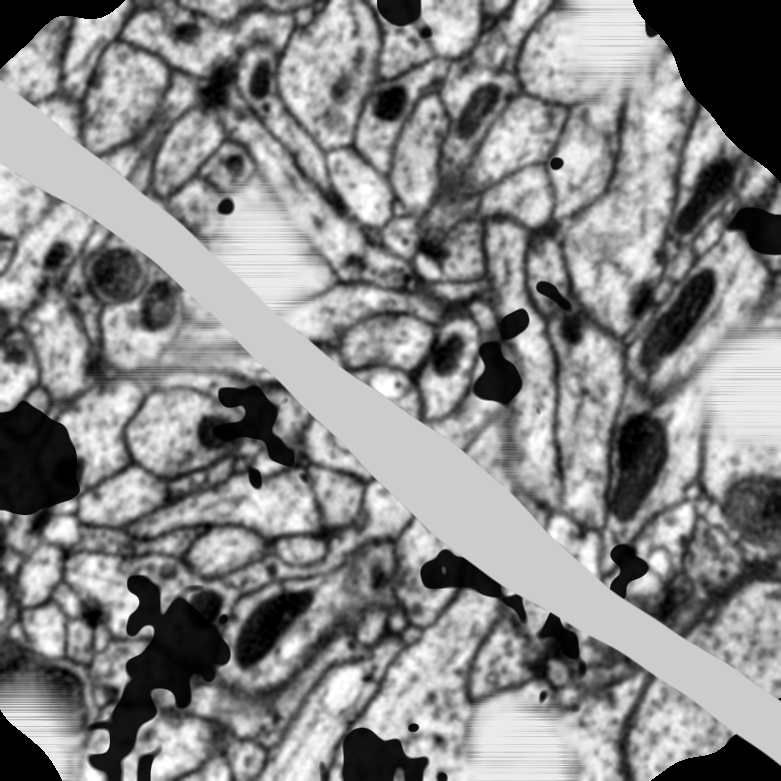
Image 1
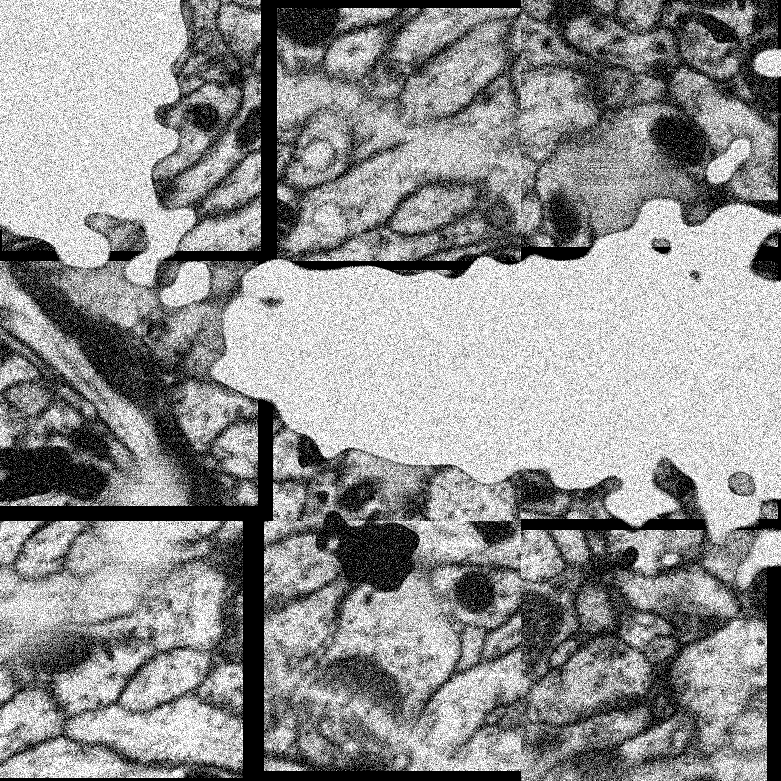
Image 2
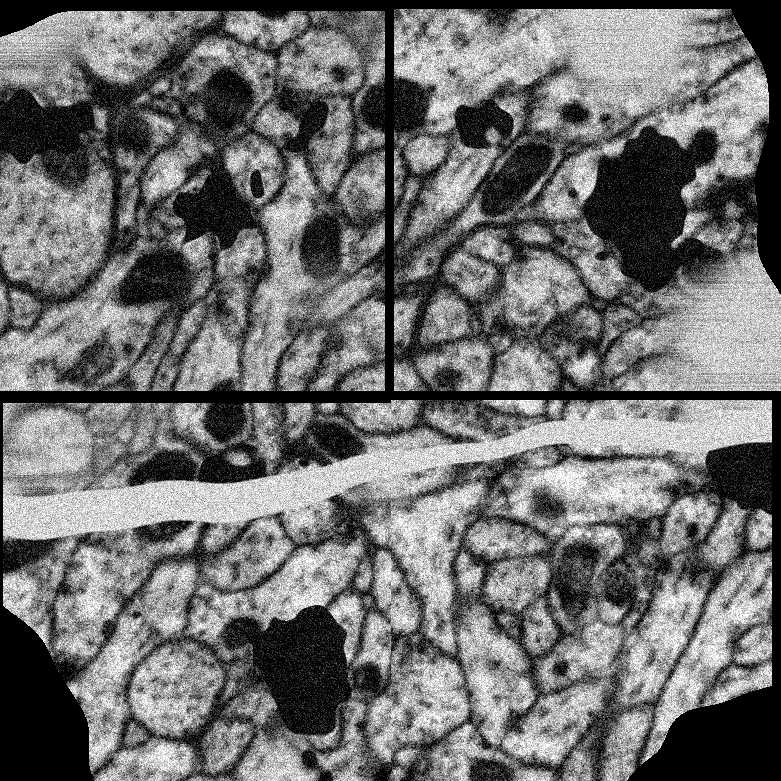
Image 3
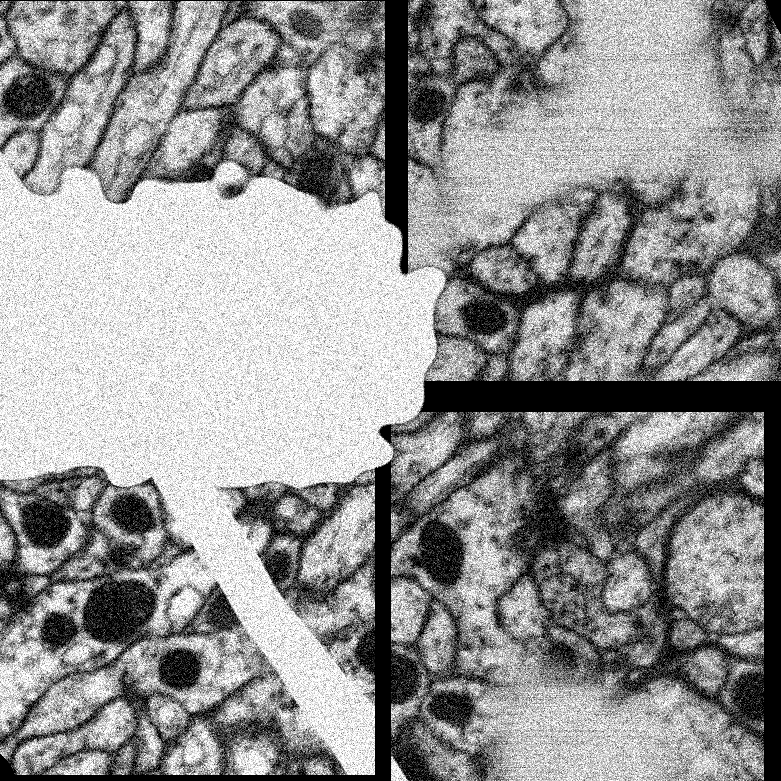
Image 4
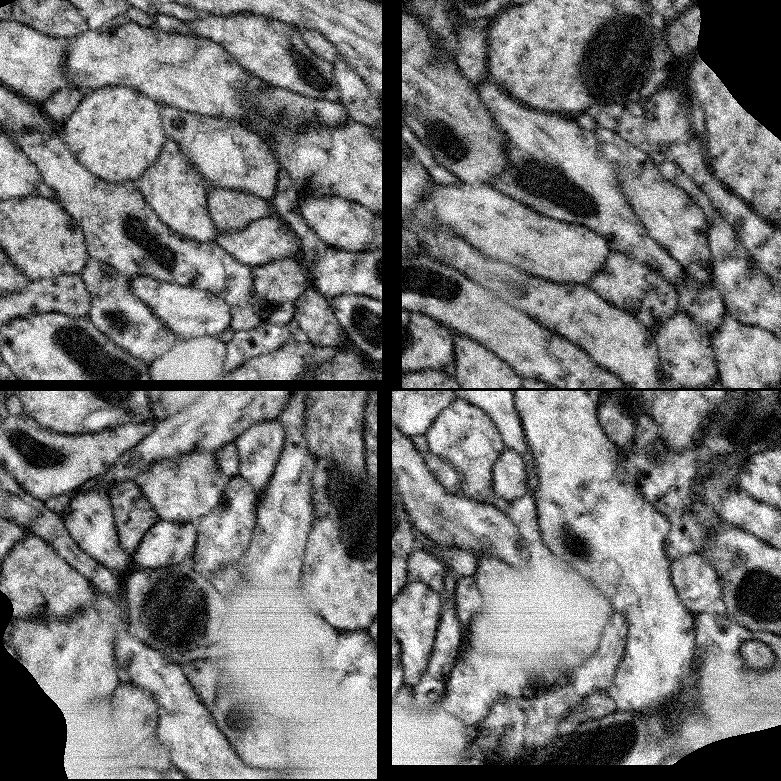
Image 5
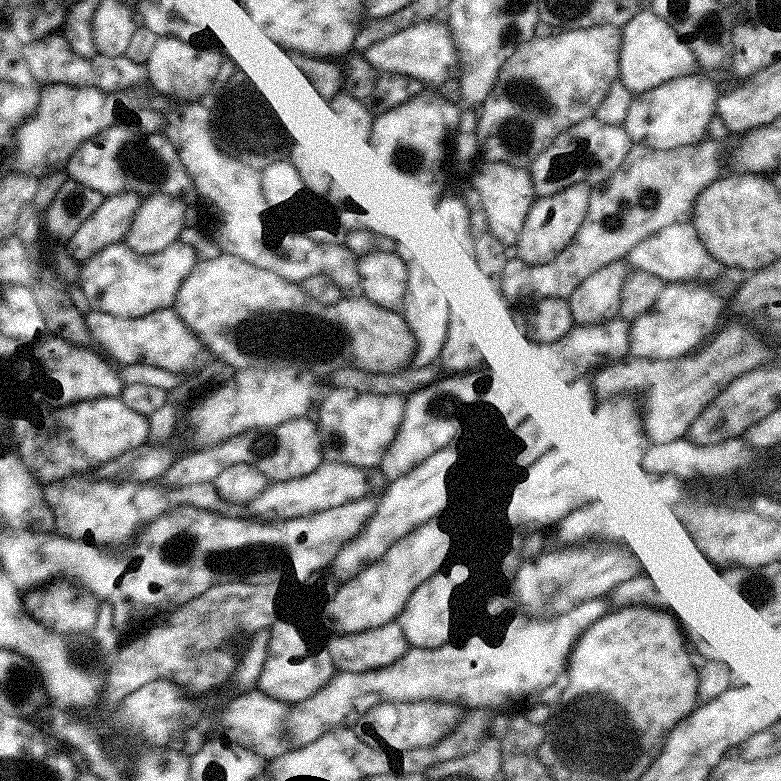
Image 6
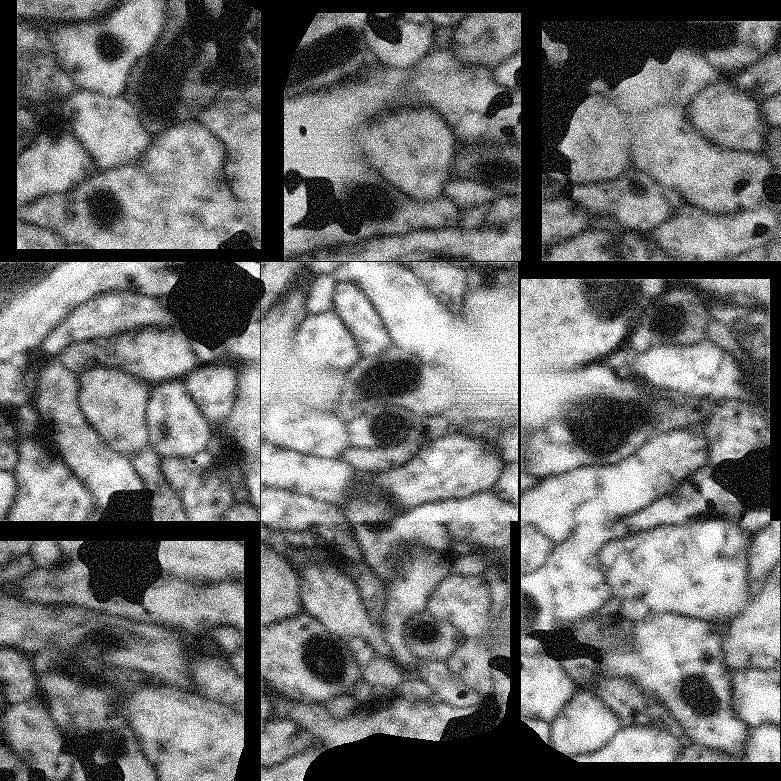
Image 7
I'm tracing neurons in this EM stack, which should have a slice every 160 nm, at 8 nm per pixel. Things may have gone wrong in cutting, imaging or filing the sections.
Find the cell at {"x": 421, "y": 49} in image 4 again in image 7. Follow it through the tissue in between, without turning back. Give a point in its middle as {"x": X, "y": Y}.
{"x": 525, "y": 613}

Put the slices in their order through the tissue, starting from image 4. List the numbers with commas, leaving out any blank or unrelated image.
4, 3, 7, 1, 5, 6, 2

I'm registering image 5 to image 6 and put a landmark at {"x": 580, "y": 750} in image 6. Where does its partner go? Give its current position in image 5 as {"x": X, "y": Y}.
{"x": 633, "y": 62}

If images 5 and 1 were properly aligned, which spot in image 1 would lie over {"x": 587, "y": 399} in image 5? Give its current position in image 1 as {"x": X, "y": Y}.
{"x": 396, "y": 610}

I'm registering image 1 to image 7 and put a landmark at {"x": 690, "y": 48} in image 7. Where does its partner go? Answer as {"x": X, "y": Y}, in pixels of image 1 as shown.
{"x": 601, "y": 191}

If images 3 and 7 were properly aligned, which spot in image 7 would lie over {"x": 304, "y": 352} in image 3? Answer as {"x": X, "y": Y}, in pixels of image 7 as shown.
{"x": 108, "y": 308}

